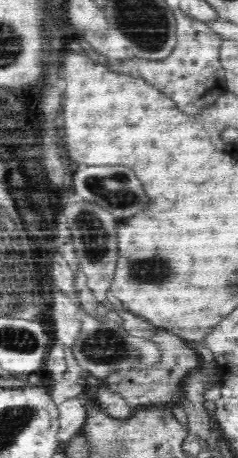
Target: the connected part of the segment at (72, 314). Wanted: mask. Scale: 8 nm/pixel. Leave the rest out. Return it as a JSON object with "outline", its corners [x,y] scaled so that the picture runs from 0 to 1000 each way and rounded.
{"outline":[[[252,631],[218,642],[227,642],[227,664],[210,668],[227,707],[206,707],[206,714],[218,718],[231,749],[277,753],[303,764],[340,718],[328,668]]]}

